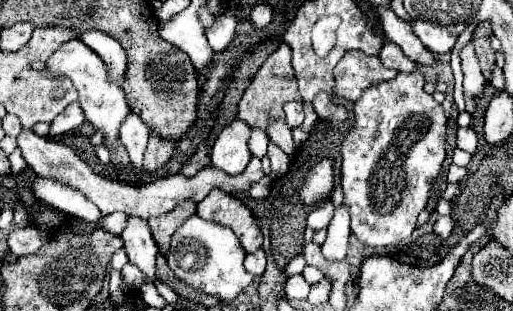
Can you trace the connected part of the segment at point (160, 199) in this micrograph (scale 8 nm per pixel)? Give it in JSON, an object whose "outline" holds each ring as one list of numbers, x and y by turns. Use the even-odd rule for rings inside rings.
{"outline":[[22,130,16,140,18,140,18,148,22,150,24,160,28,162,28,166,38,176,54,178,54,180,58,180,58,182,82,192,86,196,86,200,90,200,92,204,96,204,100,208,102,214,124,212,128,216,138,216,138,218,148,220,148,218,172,212,184,200,194,200,198,204,214,188,220,188,220,190,224,190,228,194,246,192,254,182,258,182,264,176,260,158,251,158,246,170,236,174,236,176,230,176,230,174,226,174,222,170,216,170,216,168,204,168,192,178,176,174,176,176,168,176,168,178,156,178,154,182,148,182,148,184,142,184,142,186,126,186,126,184,112,182,112,180,108,180,104,176,94,174,90,170,90,166,84,160,80,160,80,156,72,148,68,148,64,144,58,144,58,142,54,142,50,138,42,138,42,136,34,134,32,130]]}

